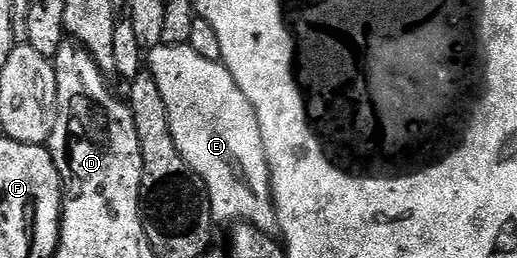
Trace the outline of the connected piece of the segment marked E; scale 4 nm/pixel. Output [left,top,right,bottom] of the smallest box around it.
[147,45,278,234]

